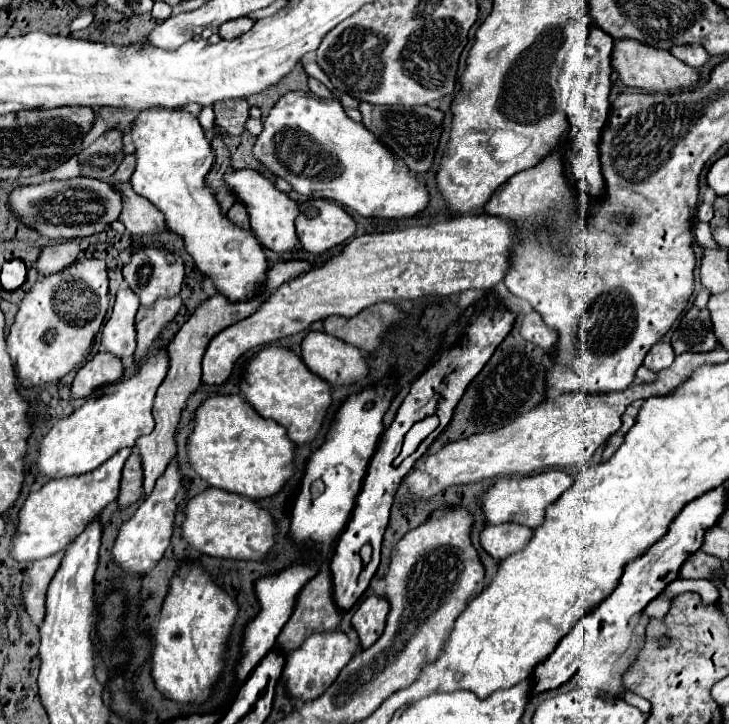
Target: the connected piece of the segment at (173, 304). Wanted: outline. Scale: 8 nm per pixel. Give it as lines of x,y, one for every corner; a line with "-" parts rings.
168,297
156,301
152,307
140,307
136,315
136,353
134,361
140,363
152,349
154,341
162,333
162,329
174,321
178,309
182,305
180,297

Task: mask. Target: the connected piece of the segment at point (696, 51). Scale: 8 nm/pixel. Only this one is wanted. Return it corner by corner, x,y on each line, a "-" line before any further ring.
676,45
670,49
670,53
690,67
702,67
708,61
708,53
702,49
702,45

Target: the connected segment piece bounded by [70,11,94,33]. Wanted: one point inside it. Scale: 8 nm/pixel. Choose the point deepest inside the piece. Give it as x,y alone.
84,19

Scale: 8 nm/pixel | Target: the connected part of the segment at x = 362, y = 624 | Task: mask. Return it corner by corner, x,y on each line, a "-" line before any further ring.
378,595
364,597
364,601
360,603
358,611
352,617
352,627
360,635
362,649
374,645
376,639
382,635
388,613
390,613
390,605
384,597

